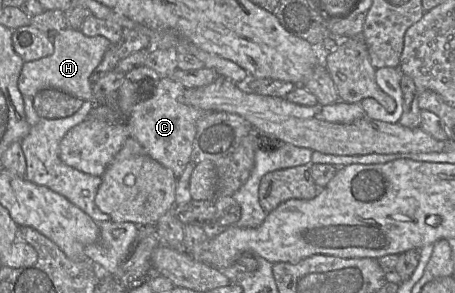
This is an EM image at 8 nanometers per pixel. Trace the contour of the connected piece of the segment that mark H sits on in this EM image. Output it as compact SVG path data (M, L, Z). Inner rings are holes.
M66 28L53 38L52 55L24 62L18 79L18 88L23 96L34 97L44 89L56 89L83 101L93 100L93 84L90 76L100 64L111 42L103 36L88 37L81 30Z

